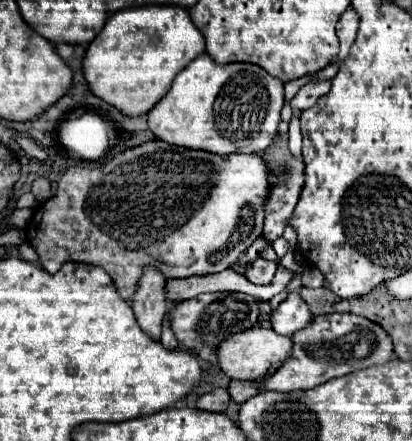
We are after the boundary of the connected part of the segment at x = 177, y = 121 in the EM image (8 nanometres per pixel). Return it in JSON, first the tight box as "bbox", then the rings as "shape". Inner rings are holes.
{"bbox":[149,54,285,154],"shape":[[[199,54],[197,60],[189,62],[189,66],[185,66],[185,70],[177,74],[171,90],[149,112],[149,130],[159,140],[193,150],[207,150],[215,154],[261,152],[265,150],[265,146],[271,144],[277,132],[279,112],[283,104],[285,104],[283,82],[279,78],[271,78],[271,74],[265,72],[261,66],[245,62],[217,64],[209,54]]]}

